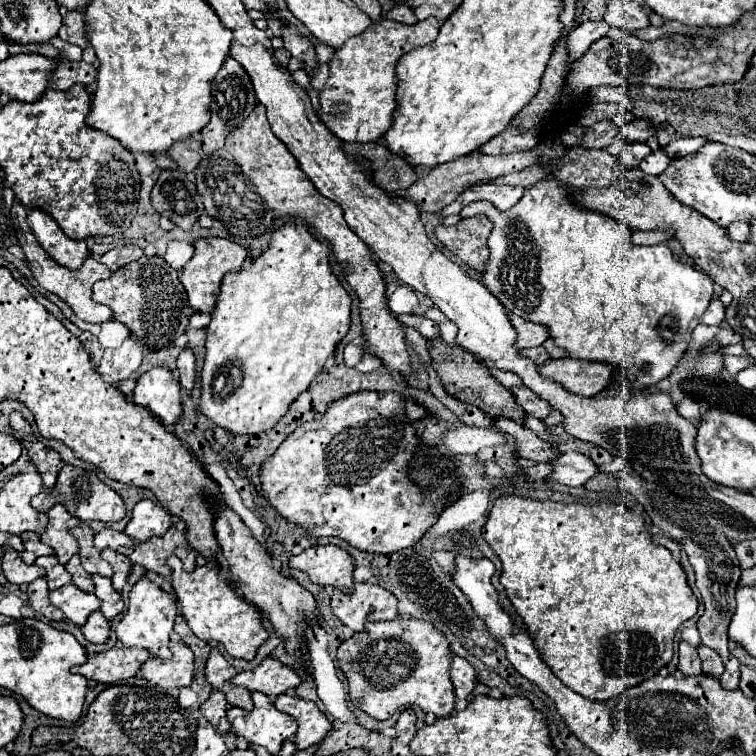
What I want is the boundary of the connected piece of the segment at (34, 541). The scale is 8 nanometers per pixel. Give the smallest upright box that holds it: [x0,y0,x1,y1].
[20,532,54,564]

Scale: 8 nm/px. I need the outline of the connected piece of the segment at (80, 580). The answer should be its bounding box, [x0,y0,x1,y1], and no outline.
[66,554,94,592]

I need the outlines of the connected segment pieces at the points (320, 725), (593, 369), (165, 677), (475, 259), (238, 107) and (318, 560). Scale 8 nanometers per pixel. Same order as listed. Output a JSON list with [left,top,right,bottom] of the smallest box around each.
[[274,694,334,750],[540,358,616,396],[142,644,194,688],[436,216,492,272],[200,56,256,154],[290,546,354,592]]

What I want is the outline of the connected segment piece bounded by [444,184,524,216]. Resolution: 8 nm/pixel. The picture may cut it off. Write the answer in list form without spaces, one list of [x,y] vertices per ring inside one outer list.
[[[480,184],[480,186],[472,186],[466,192],[462,192],[450,206],[444,208],[444,216],[458,214],[466,204],[476,202],[476,200],[488,200],[498,210],[508,210],[508,208],[512,208],[520,200],[522,194],[524,194],[522,186],[504,186],[504,184]]]

